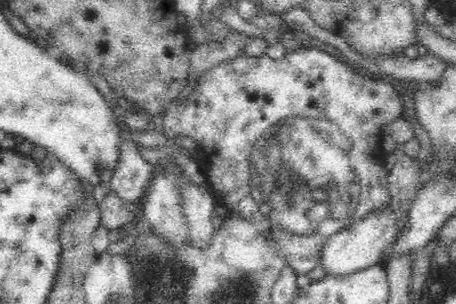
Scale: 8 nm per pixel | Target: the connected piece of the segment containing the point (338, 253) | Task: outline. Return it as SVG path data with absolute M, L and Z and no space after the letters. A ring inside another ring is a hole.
M390 201L382 211L374 209L366 217L352 221L346 229L342 229L334 237L330 237L328 243L322 247L318 265L326 267L326 277L344 277L348 273L358 273L362 269L376 265L382 251L396 239L396 233L394 233L396 225L398 225L398 215L394 213L392 201Z

